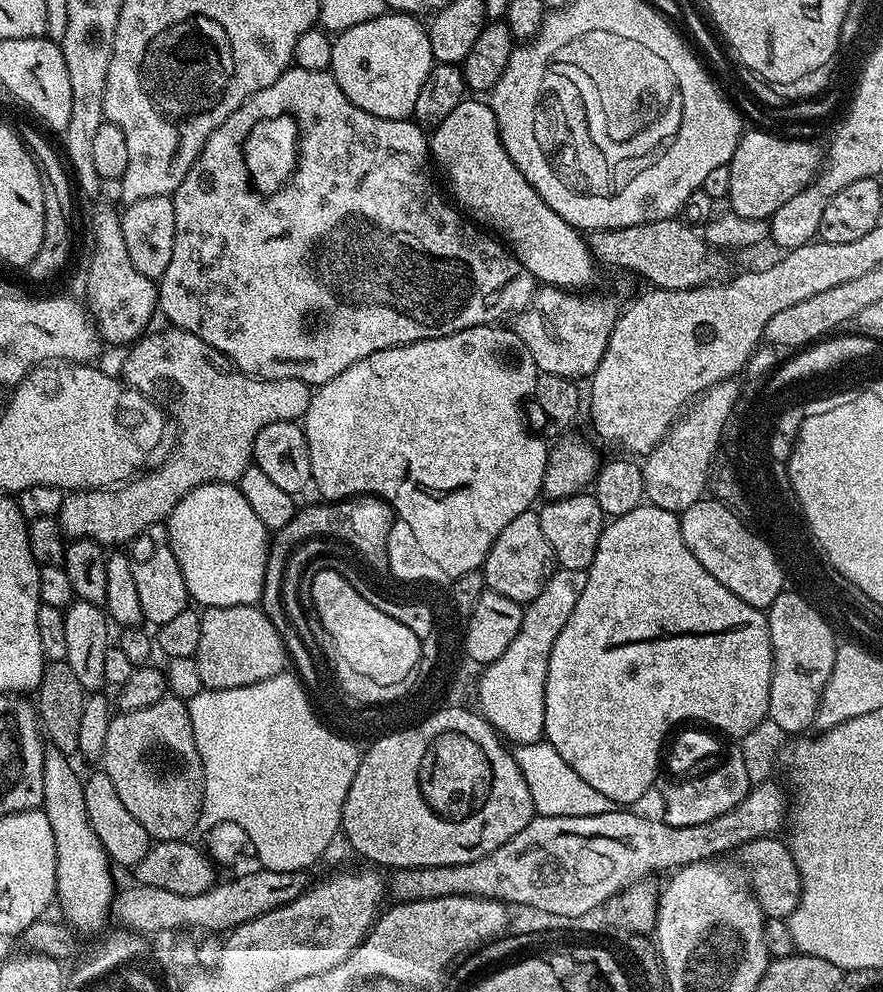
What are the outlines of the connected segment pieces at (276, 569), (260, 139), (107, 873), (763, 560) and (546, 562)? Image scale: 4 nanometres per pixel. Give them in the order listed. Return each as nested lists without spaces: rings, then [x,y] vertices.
[[[349,496],[346,500],[319,502],[301,507],[271,537],[268,546],[268,561],[264,571],[264,593],[258,604],[265,614],[273,618],[284,615],[284,604],[280,601],[280,587],[284,581],[284,568],[288,565],[288,558],[306,540],[329,538],[328,536],[348,536],[348,544],[356,552],[361,552],[372,564],[383,565],[388,558],[388,539],[392,529],[394,513],[391,506],[380,496]]]
[[[289,67],[273,84],[266,86],[266,90],[254,94],[241,108],[234,110],[234,114],[230,114],[214,134],[210,134],[206,146],[200,151],[200,159],[190,166],[186,178],[182,178],[172,193],[174,258],[170,258],[166,274],[162,274],[158,281],[159,311],[162,316],[164,312],[171,327],[202,338],[202,342],[214,346],[214,350],[231,360],[241,372],[259,376],[262,380],[298,378],[309,386],[319,386],[330,382],[330,378],[338,378],[346,366],[354,366],[354,362],[378,350],[442,338],[474,326],[507,321],[504,320],[507,316],[508,319],[515,317],[532,301],[538,282],[499,239],[461,215],[446,196],[444,201],[443,194],[432,181],[431,171],[430,140],[419,124],[411,119],[378,118],[354,106],[331,71]]]
[[[49,747],[44,753],[44,770],[42,786],[44,787],[44,803],[42,810],[46,818],[50,818],[50,830],[54,830],[54,850],[56,851],[56,900],[65,921],[77,933],[92,932],[100,928],[108,920],[108,912],[114,908],[114,891],[112,892],[113,865],[108,859],[102,842],[98,842],[98,834],[94,834],[94,826],[90,826],[90,818],[86,818],[86,802],[81,777],[76,777],[74,769],[68,765],[69,757],[57,748]]]
[[[694,502],[694,506],[690,506],[680,516],[680,529],[694,558],[698,558],[698,562],[702,562],[702,566],[706,566],[706,570],[710,570],[710,574],[714,574],[714,578],[722,582],[722,586],[738,594],[742,602],[767,610],[774,598],[778,598],[776,590],[777,585],[780,585],[780,572],[777,572],[768,549],[752,539],[748,532],[744,532],[723,508],[716,507],[716,504]]]
[[[529,510],[518,514],[518,518],[514,518],[514,522],[510,522],[510,526],[506,526],[506,530],[502,530],[502,534],[498,534],[498,538],[494,538],[494,546],[490,546],[484,559],[482,573],[487,591],[497,592],[505,598],[518,602],[521,606],[527,606],[531,600],[538,598],[542,586],[546,586],[546,582],[557,567],[554,550],[550,550],[550,542],[546,542],[546,534],[542,534],[540,513],[536,510]]]

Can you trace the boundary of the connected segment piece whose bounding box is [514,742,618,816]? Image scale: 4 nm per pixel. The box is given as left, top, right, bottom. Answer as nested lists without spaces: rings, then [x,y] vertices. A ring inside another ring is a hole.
[[[537,742],[534,744],[522,744],[514,752],[518,766],[526,778],[526,786],[530,786],[530,798],[536,807],[537,816],[593,816],[594,814],[606,814],[617,811],[618,805],[606,794],[601,794],[599,790],[594,790],[590,782],[578,778],[574,770],[554,750],[554,746],[547,742]]]

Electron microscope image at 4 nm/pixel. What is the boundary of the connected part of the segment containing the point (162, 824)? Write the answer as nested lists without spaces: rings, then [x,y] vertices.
[[[169,694],[154,706],[113,715],[110,730],[106,730],[106,746],[102,757],[102,771],[110,774],[110,782],[118,789],[126,810],[146,826],[153,841],[182,840],[191,837],[196,824],[201,823],[200,811],[204,801],[204,767],[194,742],[194,726],[190,722],[188,705]]]

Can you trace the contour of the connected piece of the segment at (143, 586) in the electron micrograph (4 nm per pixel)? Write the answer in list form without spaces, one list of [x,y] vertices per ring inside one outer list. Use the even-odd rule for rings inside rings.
[[[163,523],[142,530],[130,541],[130,559],[134,570],[134,582],[138,589],[138,599],[142,602],[142,614],[152,626],[170,622],[177,614],[189,607],[190,597],[186,578],[182,578],[182,566],[174,558],[174,550],[168,541],[168,529]]]

